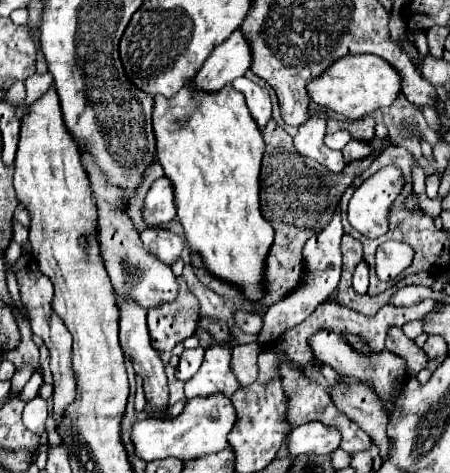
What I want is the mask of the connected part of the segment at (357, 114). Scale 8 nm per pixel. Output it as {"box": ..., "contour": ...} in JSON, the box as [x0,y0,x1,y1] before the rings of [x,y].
{"box":[309,54,401,120],"contour":[[[371,54],[347,56],[345,60],[337,60],[337,64],[333,64],[333,68],[325,72],[325,76],[319,76],[317,80],[313,80],[313,84],[309,84],[309,96],[315,100],[315,104],[339,112],[351,120],[359,120],[383,106],[391,106],[399,94],[401,74],[383,58]]]}

